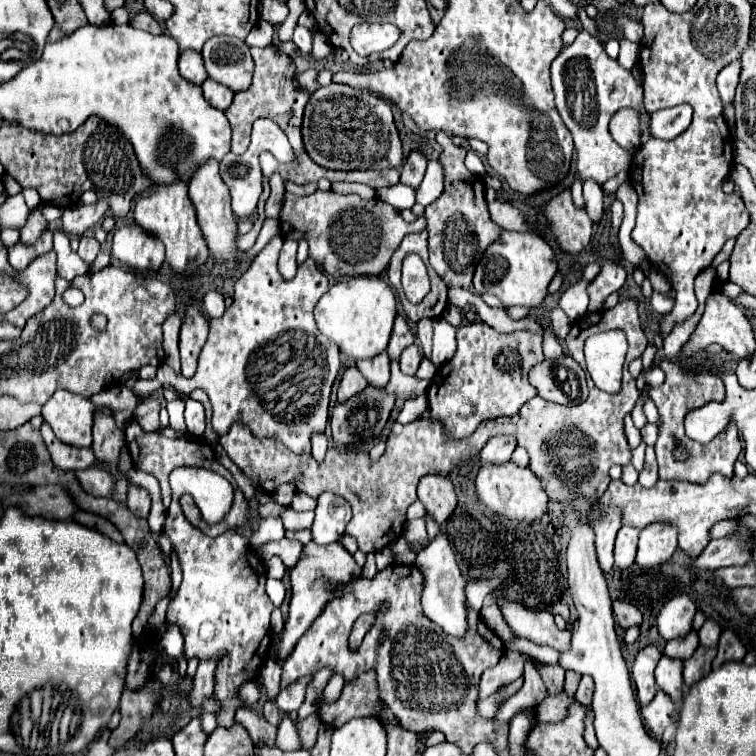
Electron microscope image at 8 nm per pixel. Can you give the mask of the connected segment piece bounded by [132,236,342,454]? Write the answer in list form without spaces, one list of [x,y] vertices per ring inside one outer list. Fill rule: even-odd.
[[[274,236],[266,244],[266,248],[254,258],[250,268],[236,280],[232,306],[226,308],[224,316],[210,320],[208,342],[200,352],[198,370],[192,378],[176,376],[168,364],[160,364],[156,378],[138,380],[132,392],[138,396],[150,396],[164,384],[176,388],[179,394],[185,395],[190,394],[194,388],[202,388],[210,398],[212,428],[218,436],[224,434],[234,422],[244,422],[252,430],[252,434],[260,440],[264,438],[280,440],[288,450],[296,454],[310,454],[312,436],[322,434],[326,428],[330,390],[342,366],[338,346],[318,332],[312,316],[318,298],[330,288],[330,282],[312,258],[300,264],[300,270],[292,280],[284,280],[276,266],[278,254],[280,254],[280,236]]]

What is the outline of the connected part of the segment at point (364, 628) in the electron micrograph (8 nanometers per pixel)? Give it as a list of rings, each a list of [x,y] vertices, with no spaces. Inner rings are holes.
[[[368,612],[368,614],[360,614],[358,620],[354,622],[352,626],[352,632],[350,632],[350,648],[356,650],[364,638],[364,634],[372,628],[372,624],[376,622],[376,614],[374,612]]]

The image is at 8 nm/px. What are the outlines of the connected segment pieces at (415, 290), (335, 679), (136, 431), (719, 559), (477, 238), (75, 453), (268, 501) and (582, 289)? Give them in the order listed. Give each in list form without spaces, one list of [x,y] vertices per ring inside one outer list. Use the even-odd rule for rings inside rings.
[[[416,253],[406,254],[406,258],[404,258],[404,264],[402,264],[402,288],[404,288],[404,292],[408,296],[414,294],[414,300],[410,300],[410,302],[420,302],[430,290],[426,266],[424,266],[422,258]]]
[[[334,674],[323,691],[323,696],[326,703],[331,703],[337,700],[344,687],[344,680],[341,674]]]
[[[132,420],[128,426],[126,426],[126,446],[128,446],[128,452],[132,456],[132,462],[136,464],[136,468],[156,476],[156,480],[160,482],[160,488],[162,488],[162,502],[164,502],[164,508],[168,508],[170,504],[170,486],[168,486],[168,476],[170,472],[176,468],[176,466],[210,466],[212,470],[216,470],[218,474],[226,476],[230,482],[232,482],[232,474],[216,460],[216,454],[214,450],[200,438],[166,438],[162,436],[160,432],[146,432],[140,428],[140,424],[136,420]]]
[[[720,538],[710,540],[706,550],[702,550],[698,558],[690,560],[690,566],[694,566],[694,570],[716,570],[724,566],[742,566],[746,562],[750,562],[750,544]]]
[[[443,131],[436,136],[437,142],[442,146],[442,152],[438,162],[444,168],[444,190],[438,200],[426,206],[424,218],[428,222],[428,248],[430,248],[430,266],[440,274],[440,278],[446,282],[448,288],[462,286],[470,288],[472,286],[472,276],[474,276],[474,266],[478,266],[478,258],[486,252],[486,246],[502,234],[502,228],[490,218],[488,204],[484,198],[484,182],[468,172],[464,158],[466,158],[466,148],[456,146],[451,138]],[[466,222],[472,228],[474,236],[466,236]]]
[[[46,424],[40,426],[40,434],[46,442],[46,448],[52,456],[52,462],[58,468],[62,468],[62,470],[84,470],[84,468],[90,468],[94,464],[92,448],[76,448],[76,446],[58,442],[54,432]]]
[[[256,492],[256,498],[260,500],[260,516],[262,516],[262,518],[268,518],[268,516],[278,518],[278,516],[282,516],[282,510],[288,508],[288,506],[276,504],[272,496],[264,496],[264,494],[260,494],[260,492]]]
[[[580,280],[578,284],[574,284],[562,292],[560,308],[570,316],[570,320],[578,320],[580,316],[586,314],[586,308],[588,308],[586,280]]]

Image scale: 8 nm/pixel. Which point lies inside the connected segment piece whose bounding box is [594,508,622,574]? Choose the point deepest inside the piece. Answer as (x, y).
(605, 531)

